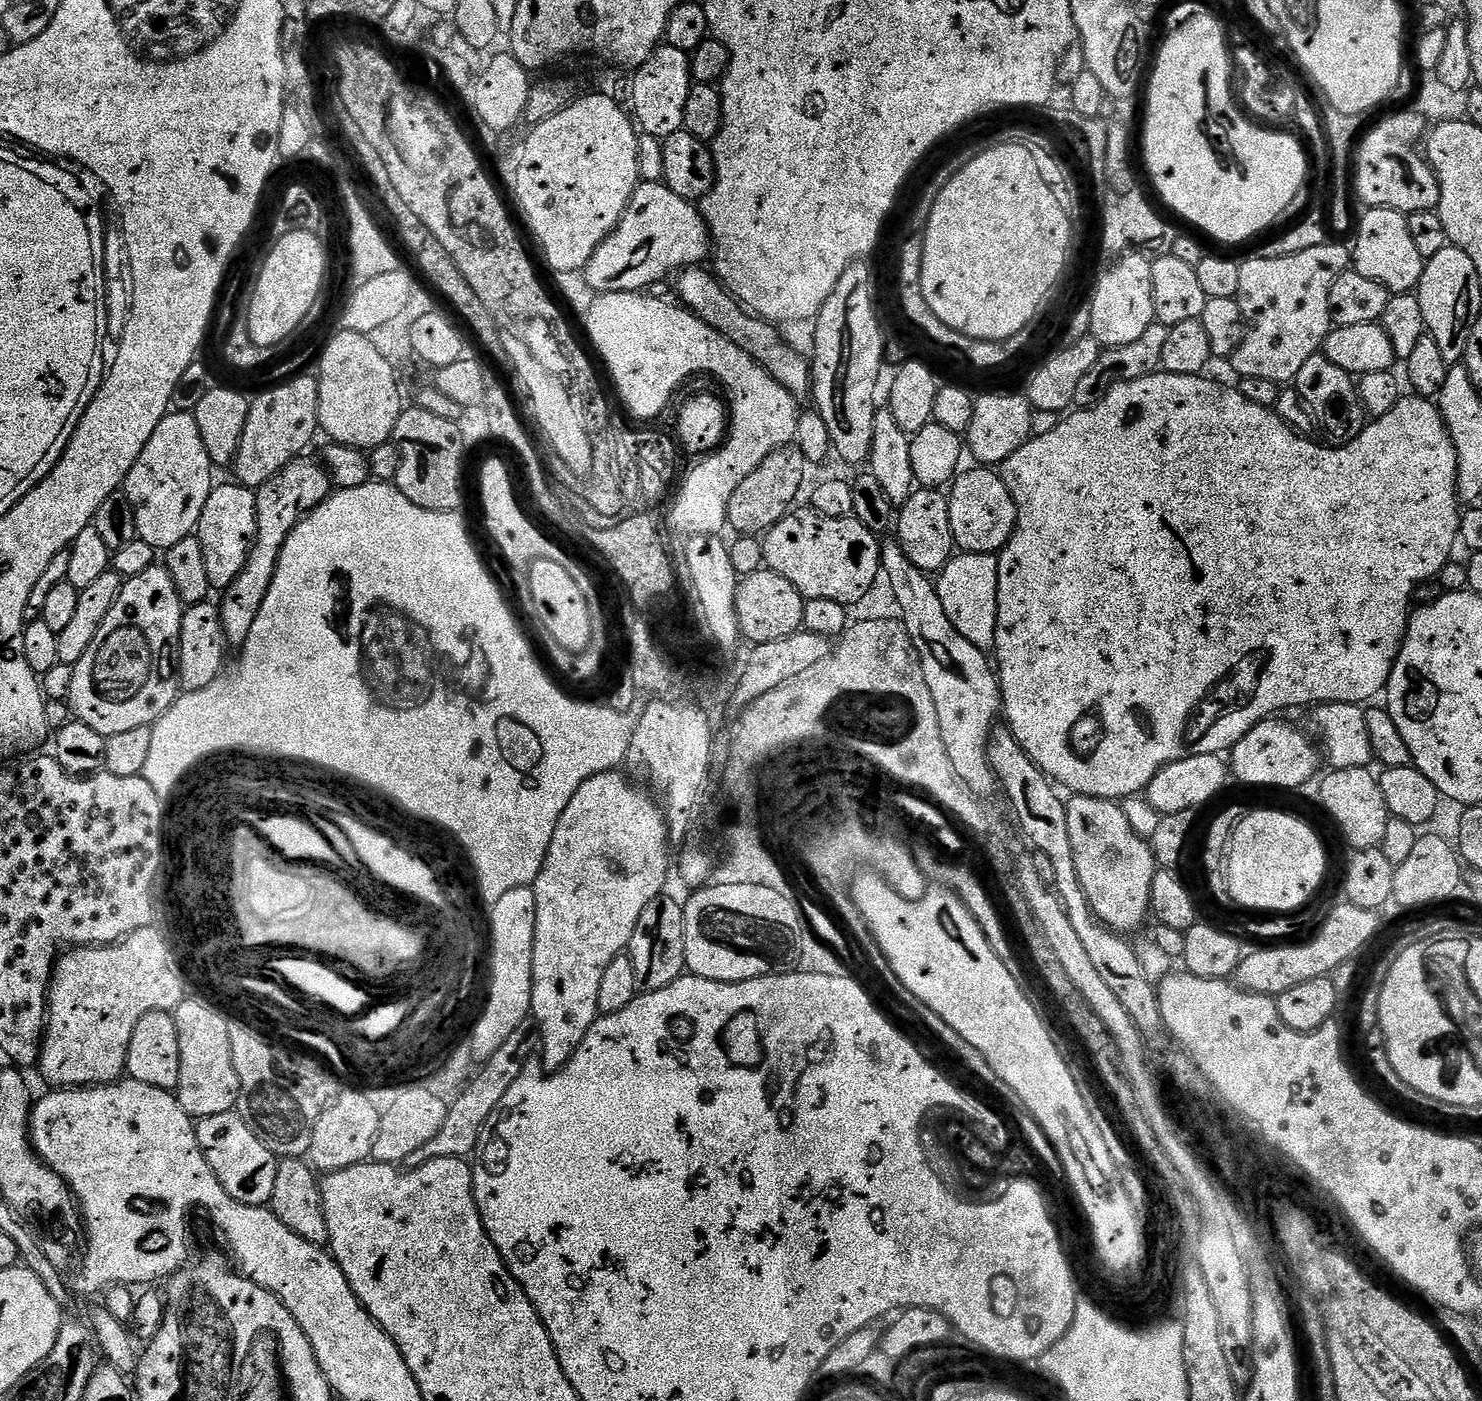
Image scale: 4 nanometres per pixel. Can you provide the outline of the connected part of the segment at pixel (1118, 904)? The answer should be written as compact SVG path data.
M1078 795L1071 799L1066 804L1070 850L1074 854L1074 870L1080 879L1084 898L1101 924L1113 932L1129 934L1150 916L1150 886L1158 871L1158 863L1148 845L1151 843L1130 826L1117 801Z

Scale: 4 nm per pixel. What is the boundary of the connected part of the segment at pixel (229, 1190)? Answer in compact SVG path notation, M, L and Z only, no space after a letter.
M235 1111L214 1114L195 1121L196 1141L224 1192L243 1204L255 1208L267 1205L274 1194L274 1181L278 1175L278 1158L250 1130L250 1126Z

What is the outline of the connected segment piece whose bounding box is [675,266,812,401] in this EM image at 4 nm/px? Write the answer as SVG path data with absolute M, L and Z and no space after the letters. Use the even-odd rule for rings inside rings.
M693 266L685 268L675 277L675 299L691 315L697 316L703 324L709 324L718 334L725 336L738 350L750 354L750 358L758 361L769 376L773 376L777 384L780 384L791 392L797 401L808 400L812 391L812 370L809 361L792 344L787 344L780 337L781 329L777 325L761 320L759 316L748 311L707 267ZM684 303L684 304L682 304Z

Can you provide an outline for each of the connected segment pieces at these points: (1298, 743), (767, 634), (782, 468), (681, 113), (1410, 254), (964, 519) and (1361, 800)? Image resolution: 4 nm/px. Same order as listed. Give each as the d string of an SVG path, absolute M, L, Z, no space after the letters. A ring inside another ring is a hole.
M1283 719L1264 720L1245 732L1230 750L1230 772L1235 779L1237 776L1252 788L1300 788L1307 780L1317 779L1316 771L1322 765L1321 749L1313 743L1307 731L1299 732L1294 725L1283 724L1280 720Z
M761 570L743 577L736 585L736 613L740 635L753 645L778 642L778 638L793 636L803 629L802 610L805 598L782 574Z
M785 446L769 454L753 472L737 483L734 494L730 494L727 527L733 528L740 536L767 534L782 517L793 511L795 504L792 503L799 498L800 487L804 484L804 468L804 455L795 446Z
M664 42L654 49L650 58L635 69L632 80L631 115L640 132L654 134L654 138L664 140L670 134L684 131L686 118L686 98L690 98L690 90L694 83L692 78L692 62L689 53L678 50L674 45Z
M1368 208L1354 228L1356 245L1350 248L1350 264L1362 278L1374 278L1392 294L1408 294L1420 287L1426 261L1418 254L1410 234L1408 217L1393 208Z
M972 466L972 469L961 471L952 481L946 492L950 506L950 530L955 547L961 553L990 552L999 554L1010 542L1016 532L1016 507L1014 498L1010 498L1010 490L1006 490L1006 482L1002 482L999 471L988 466Z
M1338 768L1329 771L1329 776L1320 784L1320 804L1332 815L1334 823L1340 827L1340 832L1353 845L1353 849L1378 848L1382 837L1386 834L1386 822L1390 818L1386 800L1382 798L1380 781L1374 775L1373 769Z

